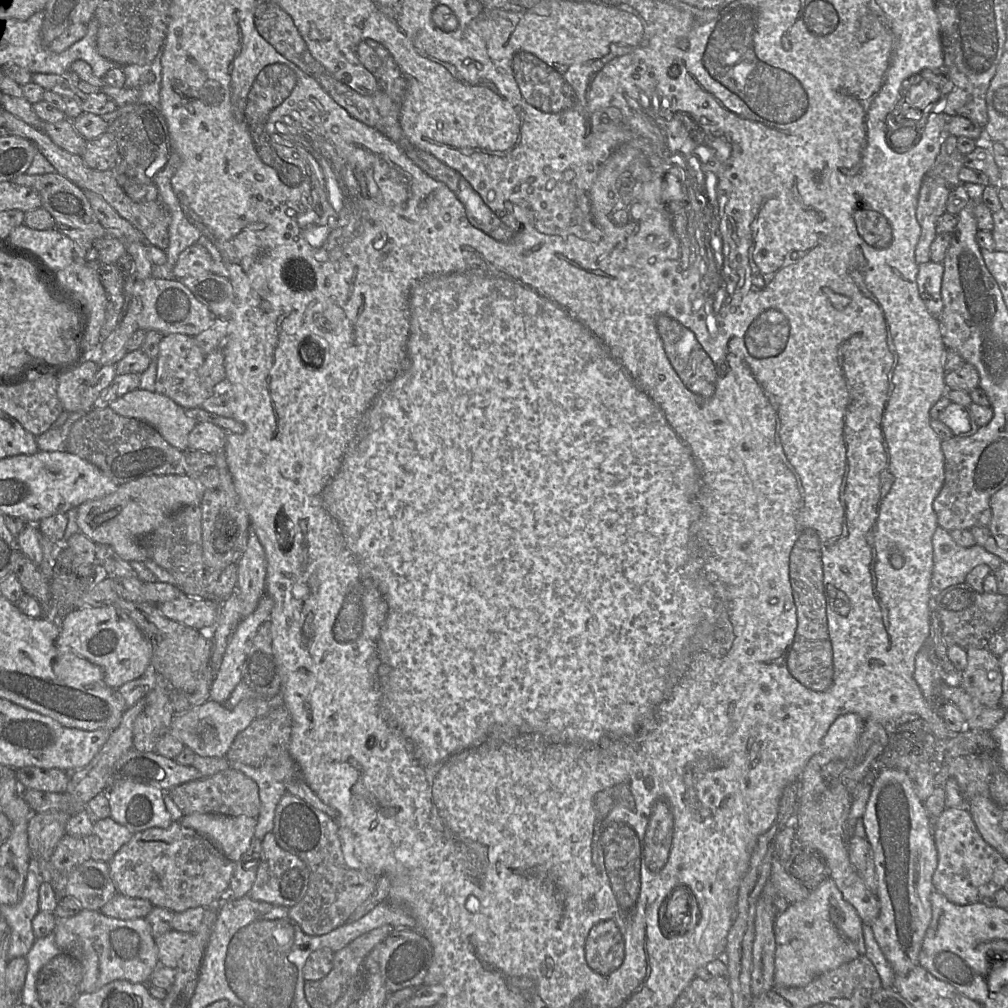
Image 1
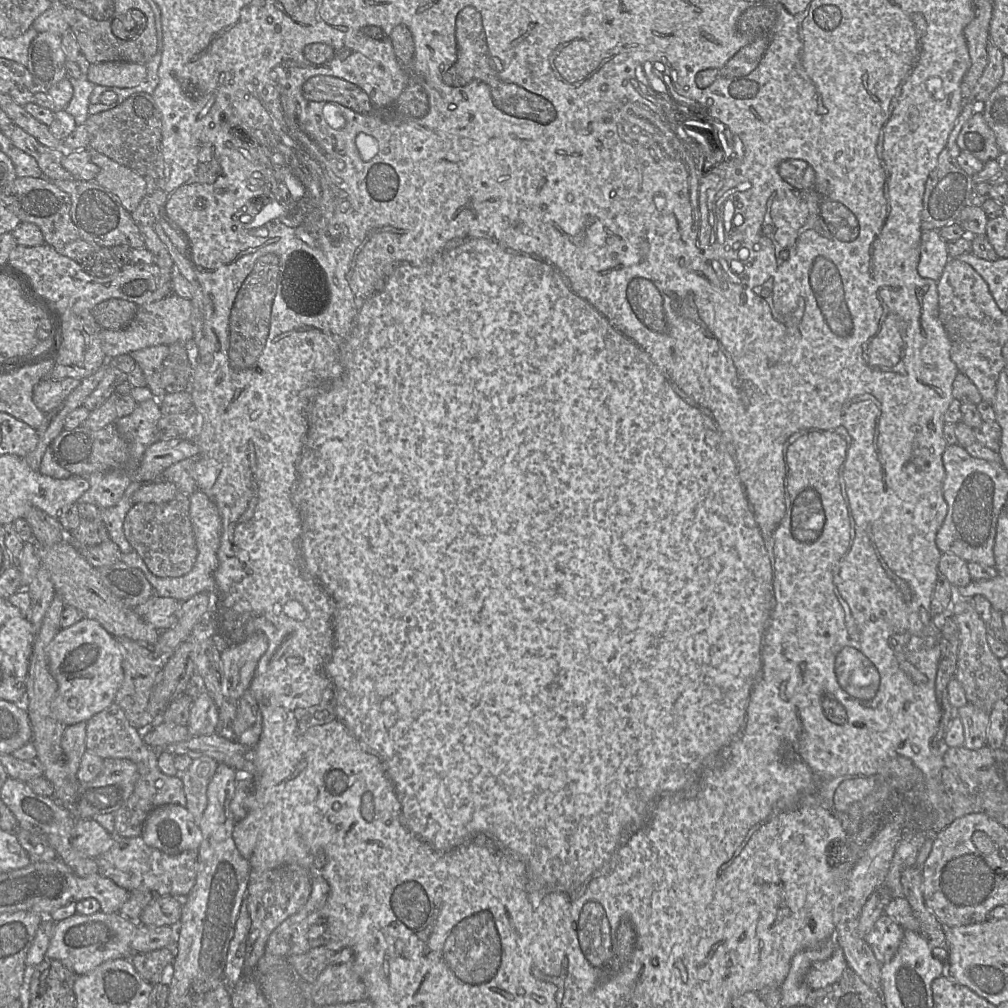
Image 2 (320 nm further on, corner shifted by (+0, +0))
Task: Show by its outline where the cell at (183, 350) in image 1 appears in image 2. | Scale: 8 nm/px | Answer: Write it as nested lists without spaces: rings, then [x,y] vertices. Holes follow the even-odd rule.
[[[157,345],[146,347],[129,353],[135,363],[140,366],[145,376],[147,387],[155,399],[161,399],[165,395],[162,386],[162,364],[169,354],[169,345]]]

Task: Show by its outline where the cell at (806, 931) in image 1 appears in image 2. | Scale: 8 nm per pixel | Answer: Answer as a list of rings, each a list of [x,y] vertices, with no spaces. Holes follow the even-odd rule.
[[[837,946],[831,957],[812,963],[806,973],[805,982],[812,990],[824,988],[836,982],[847,967],[844,952]]]

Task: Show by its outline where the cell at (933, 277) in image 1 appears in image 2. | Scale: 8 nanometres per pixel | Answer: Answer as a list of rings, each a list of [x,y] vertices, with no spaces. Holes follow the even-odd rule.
[[[937,230],[922,231],[918,274],[922,278],[937,282],[949,259],[947,242],[941,238],[939,232]]]

